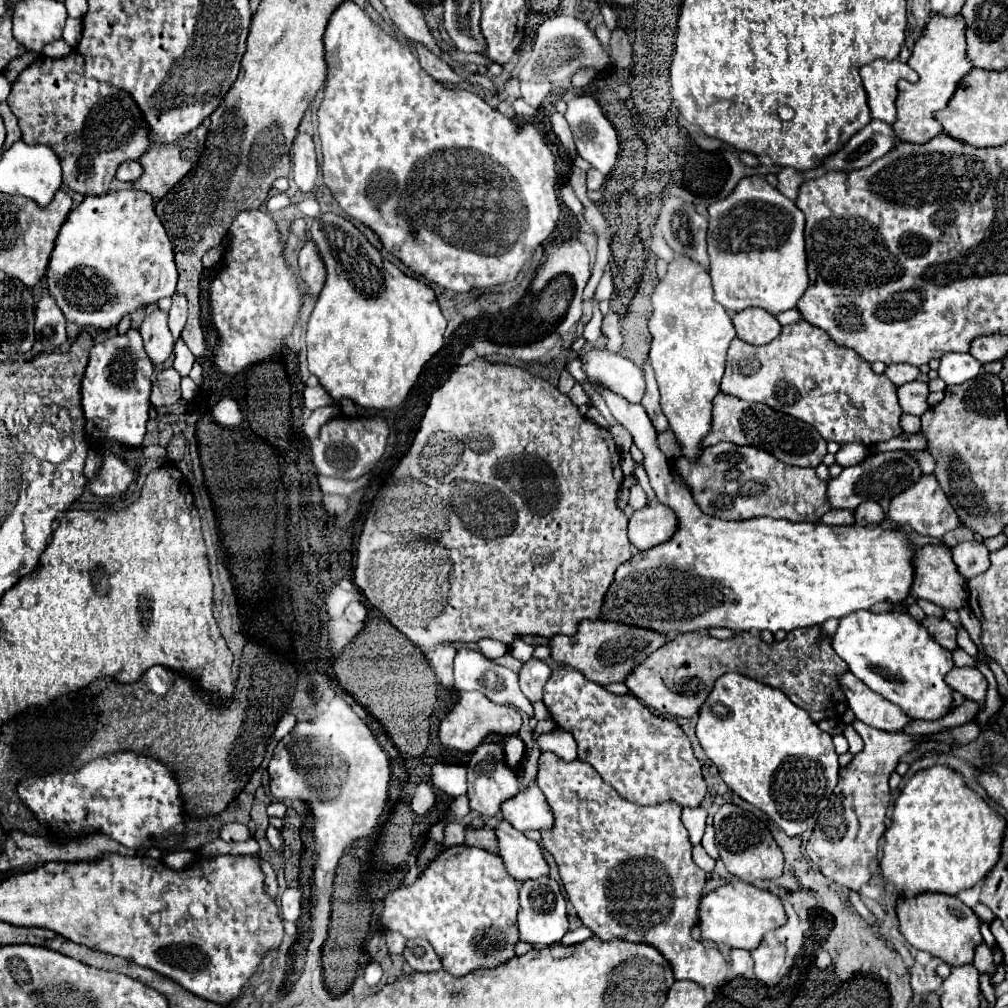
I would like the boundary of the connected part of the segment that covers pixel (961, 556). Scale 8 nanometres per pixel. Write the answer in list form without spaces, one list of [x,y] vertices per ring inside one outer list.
[[[964,541],[956,547],[952,547],[952,557],[958,567],[958,571],[966,577],[972,579],[980,573],[984,573],[990,567],[990,551],[982,541]]]

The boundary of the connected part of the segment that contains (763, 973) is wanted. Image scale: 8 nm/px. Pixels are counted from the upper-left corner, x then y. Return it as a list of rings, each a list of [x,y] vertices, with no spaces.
[[[764,939],[750,955],[754,959],[754,977],[766,985],[774,983],[784,965],[784,947],[774,939]]]

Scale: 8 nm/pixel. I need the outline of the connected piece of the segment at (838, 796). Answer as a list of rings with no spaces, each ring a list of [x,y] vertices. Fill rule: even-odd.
[[[854,721],[852,727],[860,733],[864,749],[840,769],[840,781],[830,797],[828,809],[820,813],[822,817],[806,843],[806,851],[828,879],[858,891],[870,879],[870,863],[876,859],[880,837],[886,831],[884,819],[890,803],[888,779],[894,773],[900,757],[920,747],[920,735],[886,733],[864,725],[862,721]]]

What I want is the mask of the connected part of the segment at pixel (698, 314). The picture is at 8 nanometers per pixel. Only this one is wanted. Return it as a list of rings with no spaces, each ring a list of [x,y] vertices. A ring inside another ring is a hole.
[[[674,257],[674,261],[668,265],[666,277],[654,289],[652,305],[654,305],[654,313],[648,323],[652,333],[650,363],[656,373],[656,381],[660,389],[660,407],[670,423],[672,433],[676,435],[682,457],[694,463],[702,455],[702,447],[700,447],[702,439],[712,429],[712,399],[720,391],[726,351],[730,341],[736,337],[736,331],[728,311],[714,301],[710,275],[704,269],[700,269],[700,265],[696,265],[694,261],[688,261],[688,257]]]

